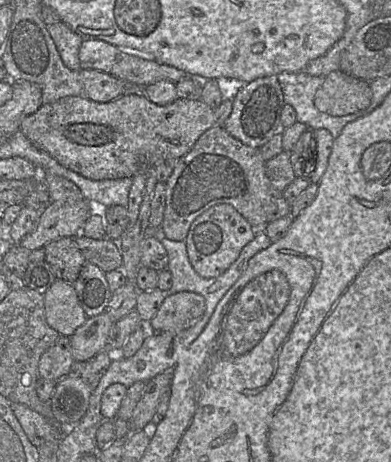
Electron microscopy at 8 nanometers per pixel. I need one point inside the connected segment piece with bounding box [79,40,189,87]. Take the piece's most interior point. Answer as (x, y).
(134, 70)

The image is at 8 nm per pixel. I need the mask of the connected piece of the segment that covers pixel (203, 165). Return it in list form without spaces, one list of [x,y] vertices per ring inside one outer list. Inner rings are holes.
[[[216,124],[210,129],[206,130],[198,138],[198,140],[195,142],[190,151],[188,151],[184,156],[177,159],[172,174],[169,176],[167,181],[165,181],[166,184],[165,210],[164,210],[163,221],[160,226],[161,237],[165,237],[172,241],[185,241],[192,222],[210,207],[222,203],[230,204],[231,206],[233,206],[249,222],[249,224],[254,229],[263,229],[263,227],[268,223],[267,222],[268,207],[270,206],[273,197],[275,195],[281,195],[281,194],[274,194],[273,192],[270,181],[265,173],[265,162],[266,161],[263,159],[259,148],[252,148],[243,144],[241,141],[231,136],[223,126]]]

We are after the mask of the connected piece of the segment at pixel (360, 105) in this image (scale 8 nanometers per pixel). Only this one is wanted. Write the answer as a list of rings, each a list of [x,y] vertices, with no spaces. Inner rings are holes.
[[[333,71],[314,96],[314,106],[330,116],[346,116],[366,109],[372,99],[369,82]]]

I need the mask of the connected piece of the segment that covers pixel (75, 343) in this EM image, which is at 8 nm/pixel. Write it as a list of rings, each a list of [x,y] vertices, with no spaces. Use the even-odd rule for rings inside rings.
[[[106,312],[87,318],[70,336],[70,347],[75,362],[87,363],[106,350],[114,321]]]

